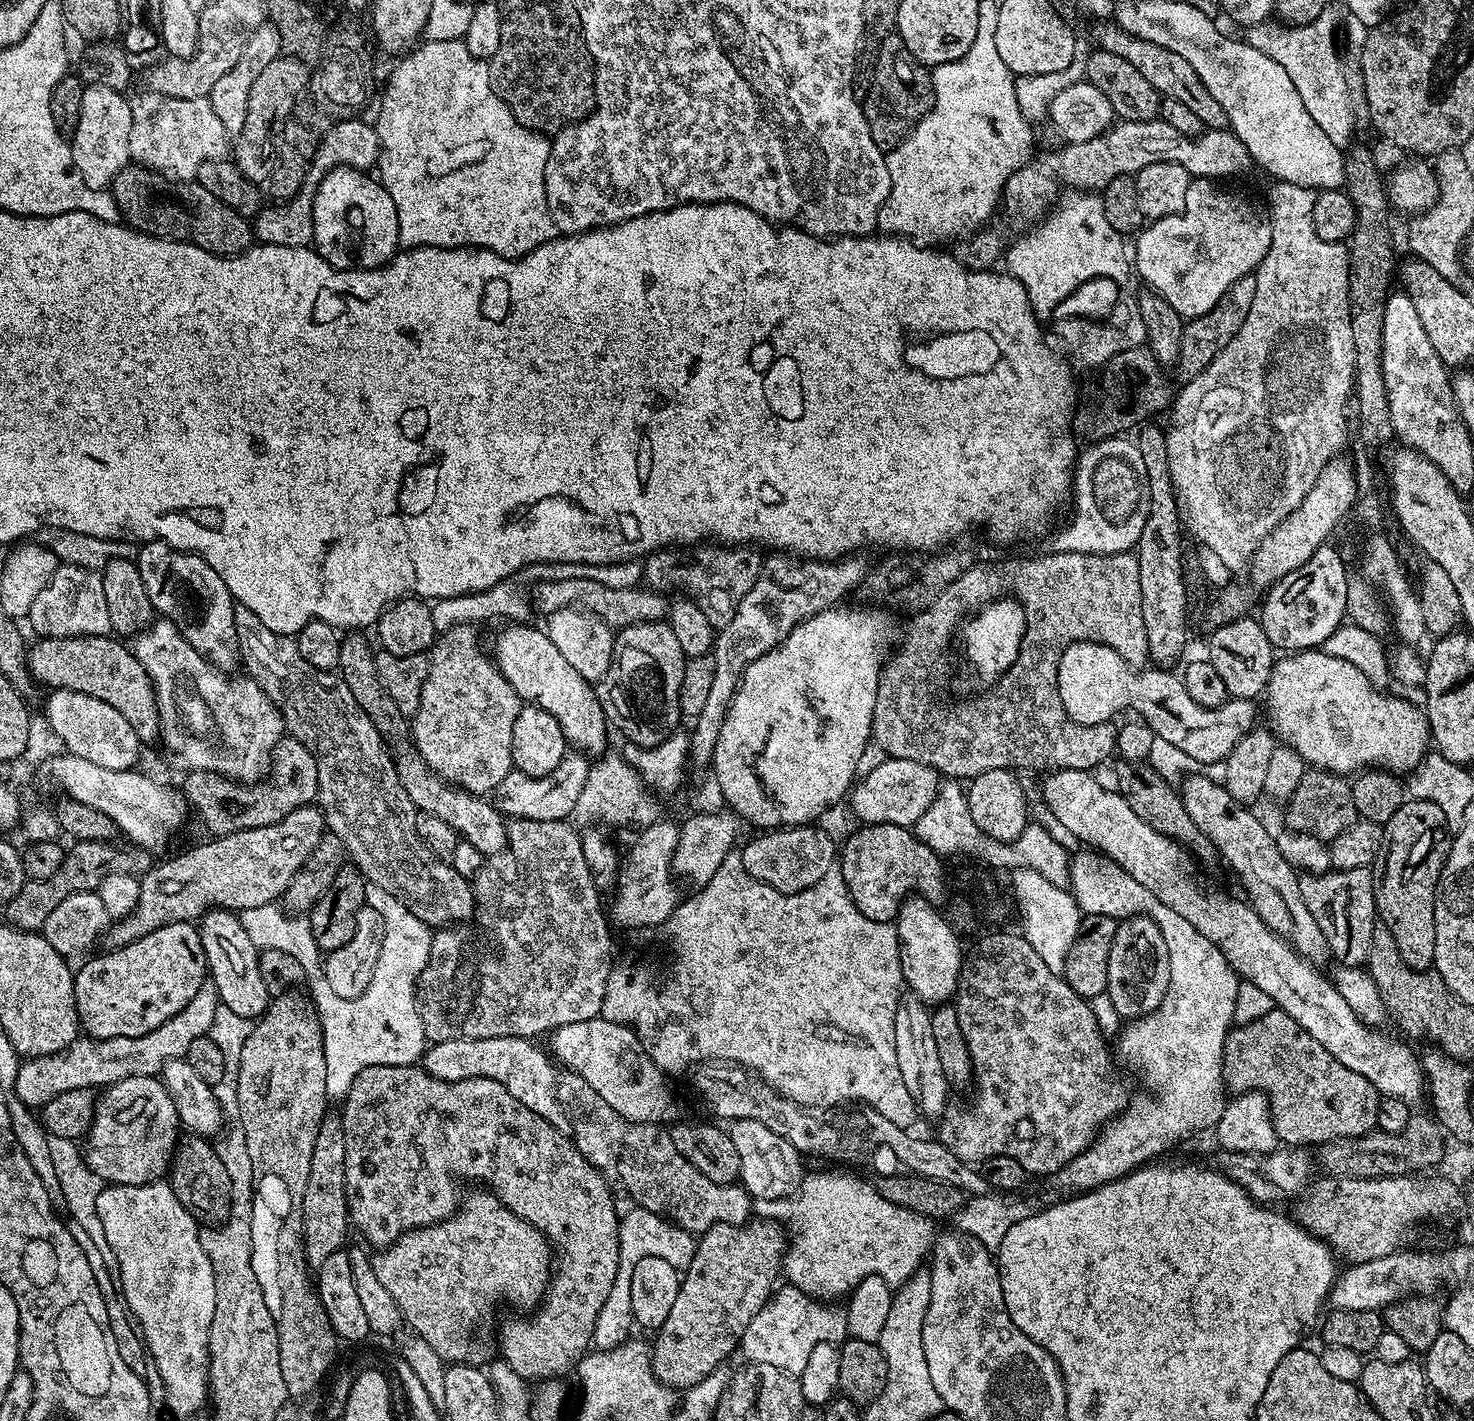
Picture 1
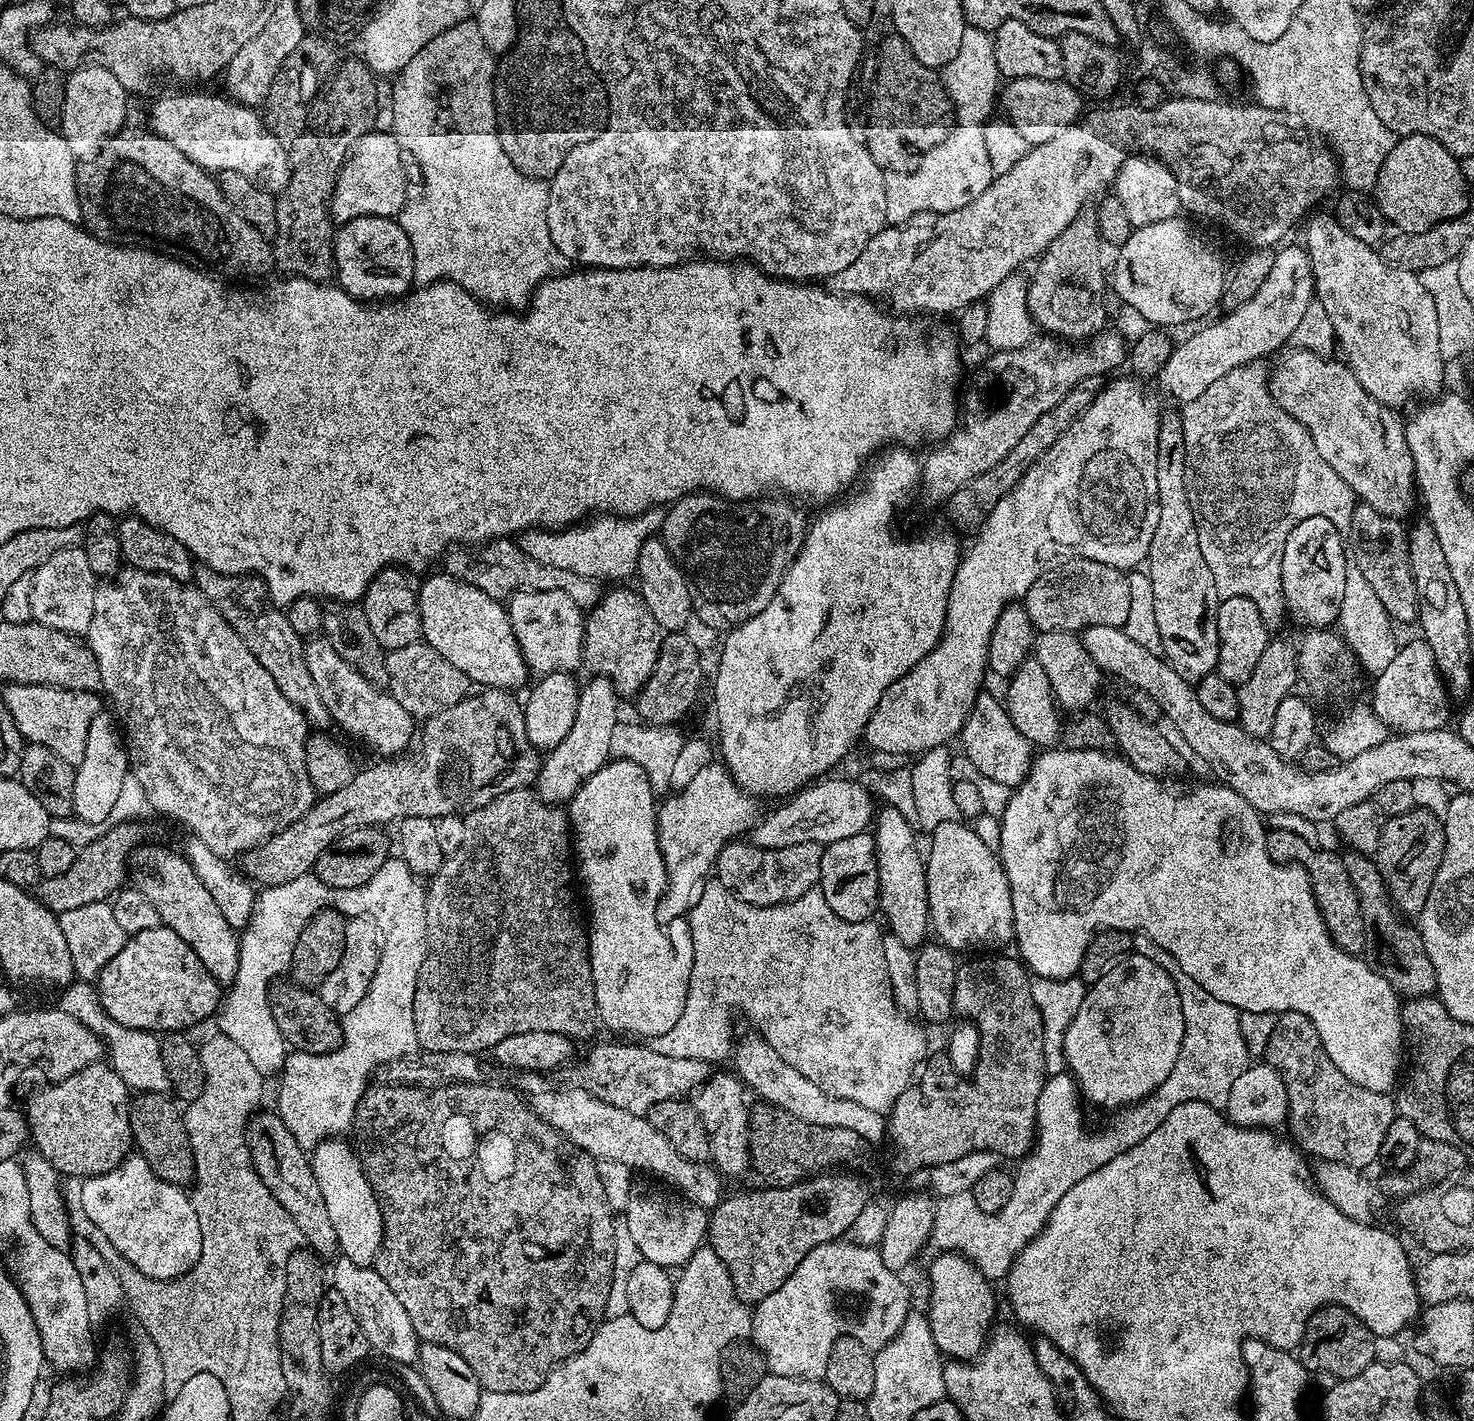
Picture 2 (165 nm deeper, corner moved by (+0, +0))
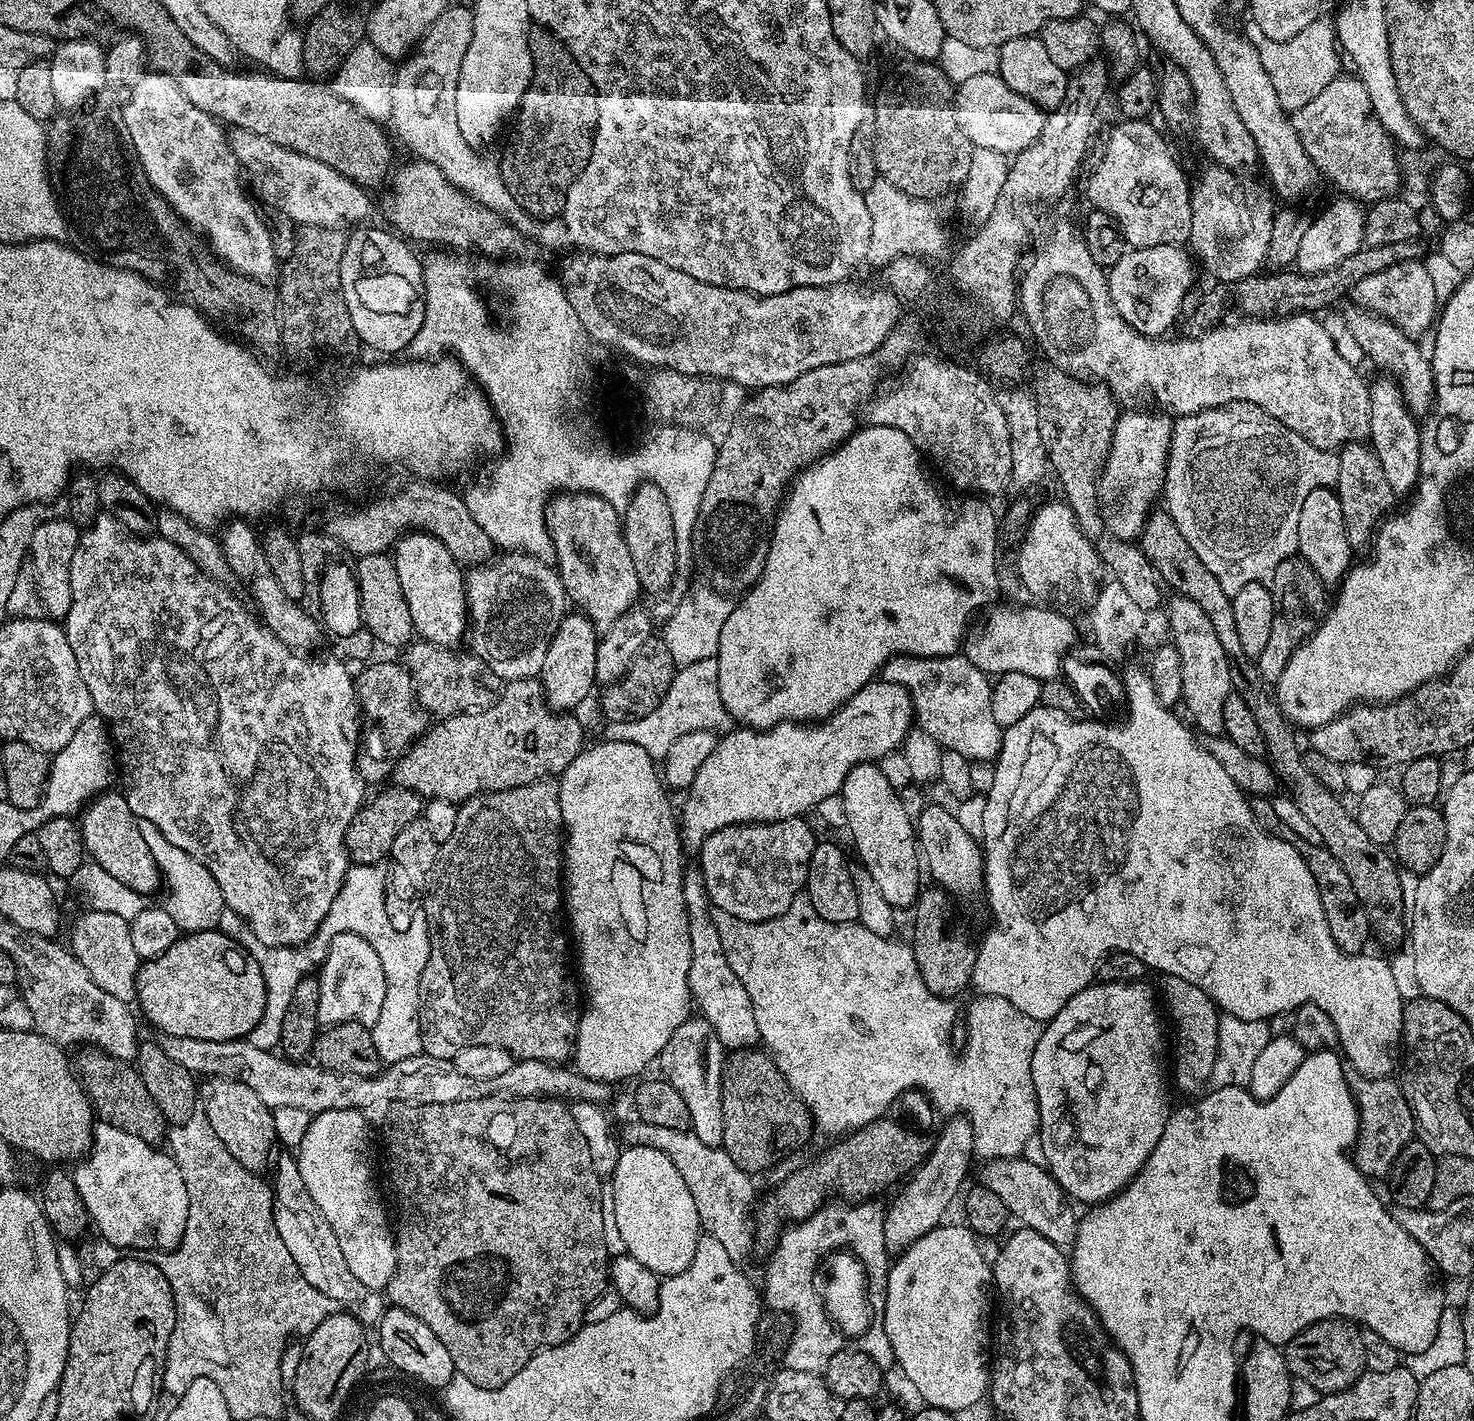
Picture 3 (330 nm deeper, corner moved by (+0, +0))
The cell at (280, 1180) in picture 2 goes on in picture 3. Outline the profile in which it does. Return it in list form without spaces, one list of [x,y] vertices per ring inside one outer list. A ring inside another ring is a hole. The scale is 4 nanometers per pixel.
[[[215,1078],[203,1081],[202,1114],[208,1120],[210,1130],[214,1130],[214,1134],[218,1134],[222,1146],[226,1146],[226,1150],[230,1150],[230,1154],[234,1154],[234,1158],[238,1158],[238,1162],[242,1162],[242,1166],[246,1166],[246,1170],[257,1174],[263,1173],[264,1167],[266,1167],[265,1169],[269,1167],[274,1156],[272,1139],[275,1138],[276,1132],[278,1136],[278,1126],[272,1120],[272,1113],[273,1109],[268,1108],[266,1102],[262,1102],[262,1098],[258,1098],[258,1094],[254,1094],[254,1090],[250,1090],[250,1086],[242,1086],[242,1082]]]

